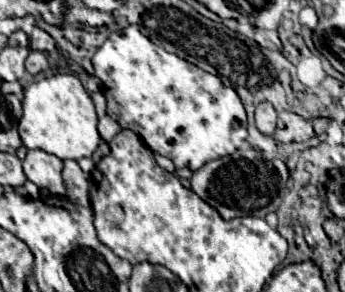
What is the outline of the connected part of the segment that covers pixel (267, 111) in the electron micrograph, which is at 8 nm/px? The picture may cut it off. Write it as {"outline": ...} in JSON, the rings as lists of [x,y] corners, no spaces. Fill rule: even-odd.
{"outline":[[[266,101],[256,107],[256,127],[264,135],[272,135],[276,129],[276,111]]]}

